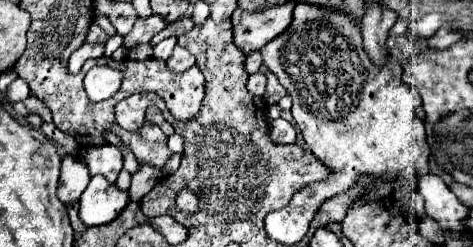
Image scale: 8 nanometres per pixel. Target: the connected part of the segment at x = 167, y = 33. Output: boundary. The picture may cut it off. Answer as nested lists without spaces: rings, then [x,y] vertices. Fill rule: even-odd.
[[[184,18],[184,20],[178,20],[178,22],[172,22],[172,24],[168,24],[162,32],[158,32],[152,40],[150,40],[150,44],[152,46],[156,46],[160,40],[164,40],[164,38],[170,38],[170,36],[182,36],[186,30],[190,30],[194,26],[194,22],[192,22],[192,18]]]

